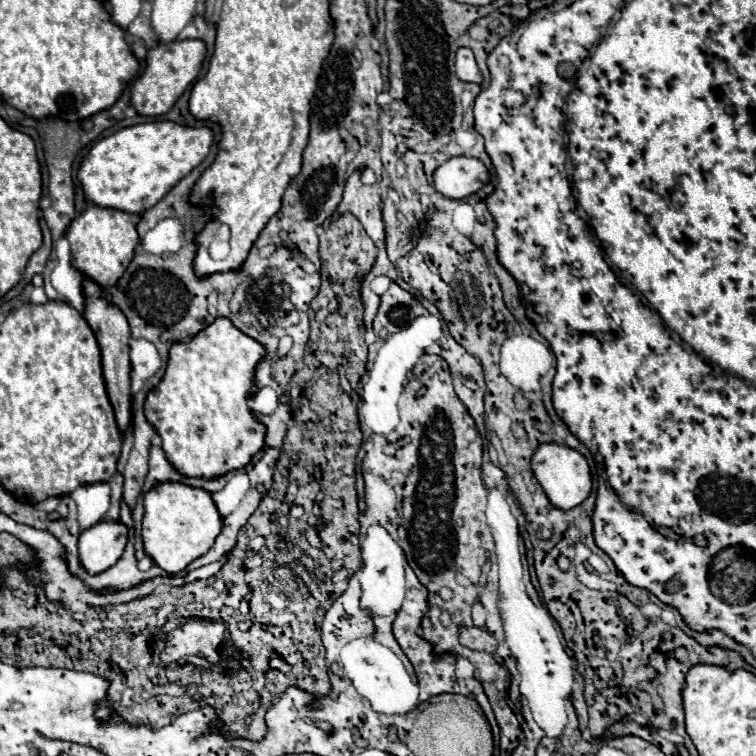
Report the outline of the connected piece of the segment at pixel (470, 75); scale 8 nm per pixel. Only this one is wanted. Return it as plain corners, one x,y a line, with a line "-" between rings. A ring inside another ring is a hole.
460,48
456,52
456,76
462,80
462,82
476,82
476,84
482,84
482,72
480,68
476,66
476,60
474,60
474,54
470,52
470,48

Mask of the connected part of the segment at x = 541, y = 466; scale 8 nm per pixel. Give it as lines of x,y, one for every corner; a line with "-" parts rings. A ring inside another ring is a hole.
554,442
538,446
538,450
532,456
532,470
534,470
536,478
538,478
538,482
542,484
548,500
556,508
570,510
570,508
582,504
588,498
590,490
592,490
590,466
588,466
586,458
578,450
574,450
570,446
562,446
562,444
554,444

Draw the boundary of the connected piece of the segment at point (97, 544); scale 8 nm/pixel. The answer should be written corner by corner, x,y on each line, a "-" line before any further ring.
102,520
80,534
80,562
90,574
108,570
118,562
128,542
128,528
122,522

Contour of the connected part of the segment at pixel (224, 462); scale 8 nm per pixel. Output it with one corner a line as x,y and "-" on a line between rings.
218,316
188,342
174,342
160,384
148,392
144,412
162,436
170,464
184,476
214,478
244,468
264,446
266,426
254,418
246,400
266,348

